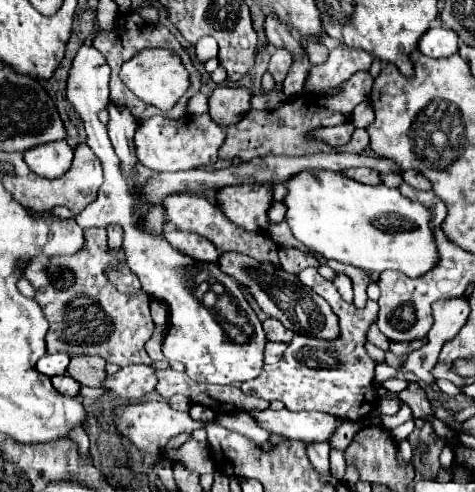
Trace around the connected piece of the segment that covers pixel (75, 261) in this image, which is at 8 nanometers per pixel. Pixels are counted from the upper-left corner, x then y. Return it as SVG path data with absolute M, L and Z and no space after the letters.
M88 228L88 244L84 244L84 248L76 254L76 256L34 256L26 270L24 270L24 278L30 280L30 284L34 286L36 294L34 300L40 304L46 320L50 322L50 338L46 338L48 344L48 354L56 354L56 352L64 352L68 356L102 356L106 362L110 364L118 364L118 366L130 366L130 364L150 364L150 356L144 350L146 340L150 340L152 332L154 332L154 324L150 318L150 310L148 310L148 302L150 296L140 290L136 294L122 294L118 292L104 276L104 268L114 260L114 256L124 256L122 248L120 250L112 250L108 248L106 242L106 228Z

